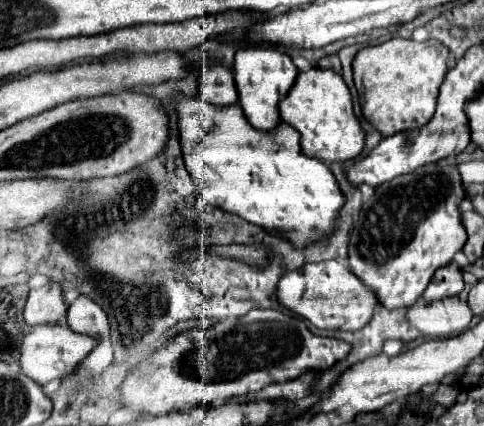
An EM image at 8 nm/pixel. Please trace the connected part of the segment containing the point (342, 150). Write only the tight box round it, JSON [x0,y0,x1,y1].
[279,66,365,162]

